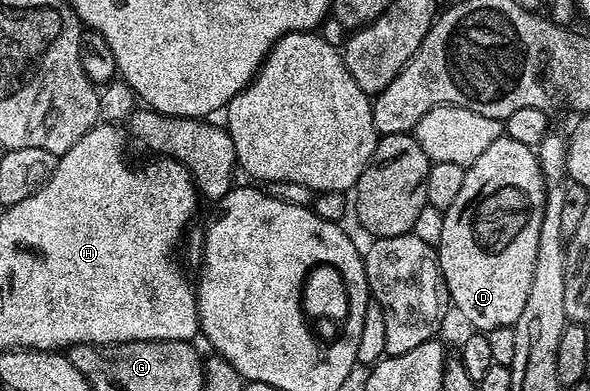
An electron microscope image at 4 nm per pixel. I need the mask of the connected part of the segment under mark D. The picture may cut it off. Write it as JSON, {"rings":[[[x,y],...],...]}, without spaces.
{"rings":[[[505,137],[492,141],[474,164],[466,168],[460,194],[443,214],[444,233],[440,233],[436,250],[453,310],[458,310],[474,326],[471,328],[485,333],[497,327],[513,327],[520,313],[524,313],[528,292],[532,290],[532,269],[536,269],[545,200],[546,182],[535,148],[520,145],[520,141]]]}

